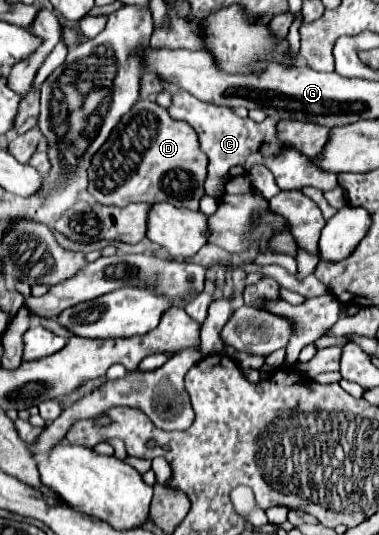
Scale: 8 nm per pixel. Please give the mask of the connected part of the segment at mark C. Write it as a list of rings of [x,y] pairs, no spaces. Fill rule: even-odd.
[[[179,90],[173,96],[173,106],[169,108],[169,114],[175,120],[185,120],[199,136],[201,150],[209,158],[209,174],[205,180],[205,192],[213,198],[219,198],[223,194],[223,186],[229,178],[245,174],[253,164],[265,164],[281,190],[301,190],[305,186],[315,186],[325,192],[338,186],[337,175],[321,172],[309,158],[305,158],[299,150],[285,146],[277,138],[275,120],[267,118],[261,124],[253,122],[251,118],[239,118],[233,108],[223,108],[217,104],[207,104],[197,98],[193,98],[189,92]]]

